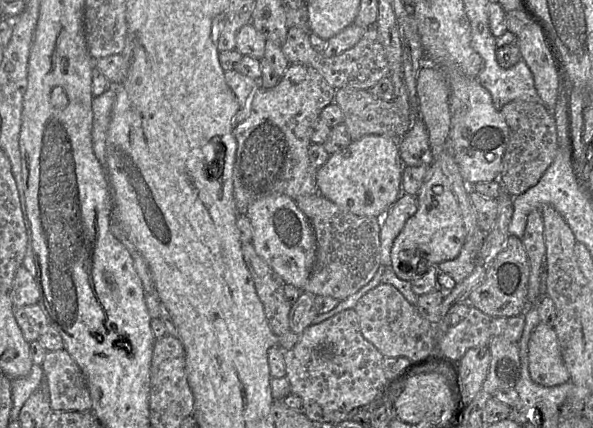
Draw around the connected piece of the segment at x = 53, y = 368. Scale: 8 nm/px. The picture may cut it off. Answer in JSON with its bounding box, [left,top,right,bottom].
[41,349,90,411]

